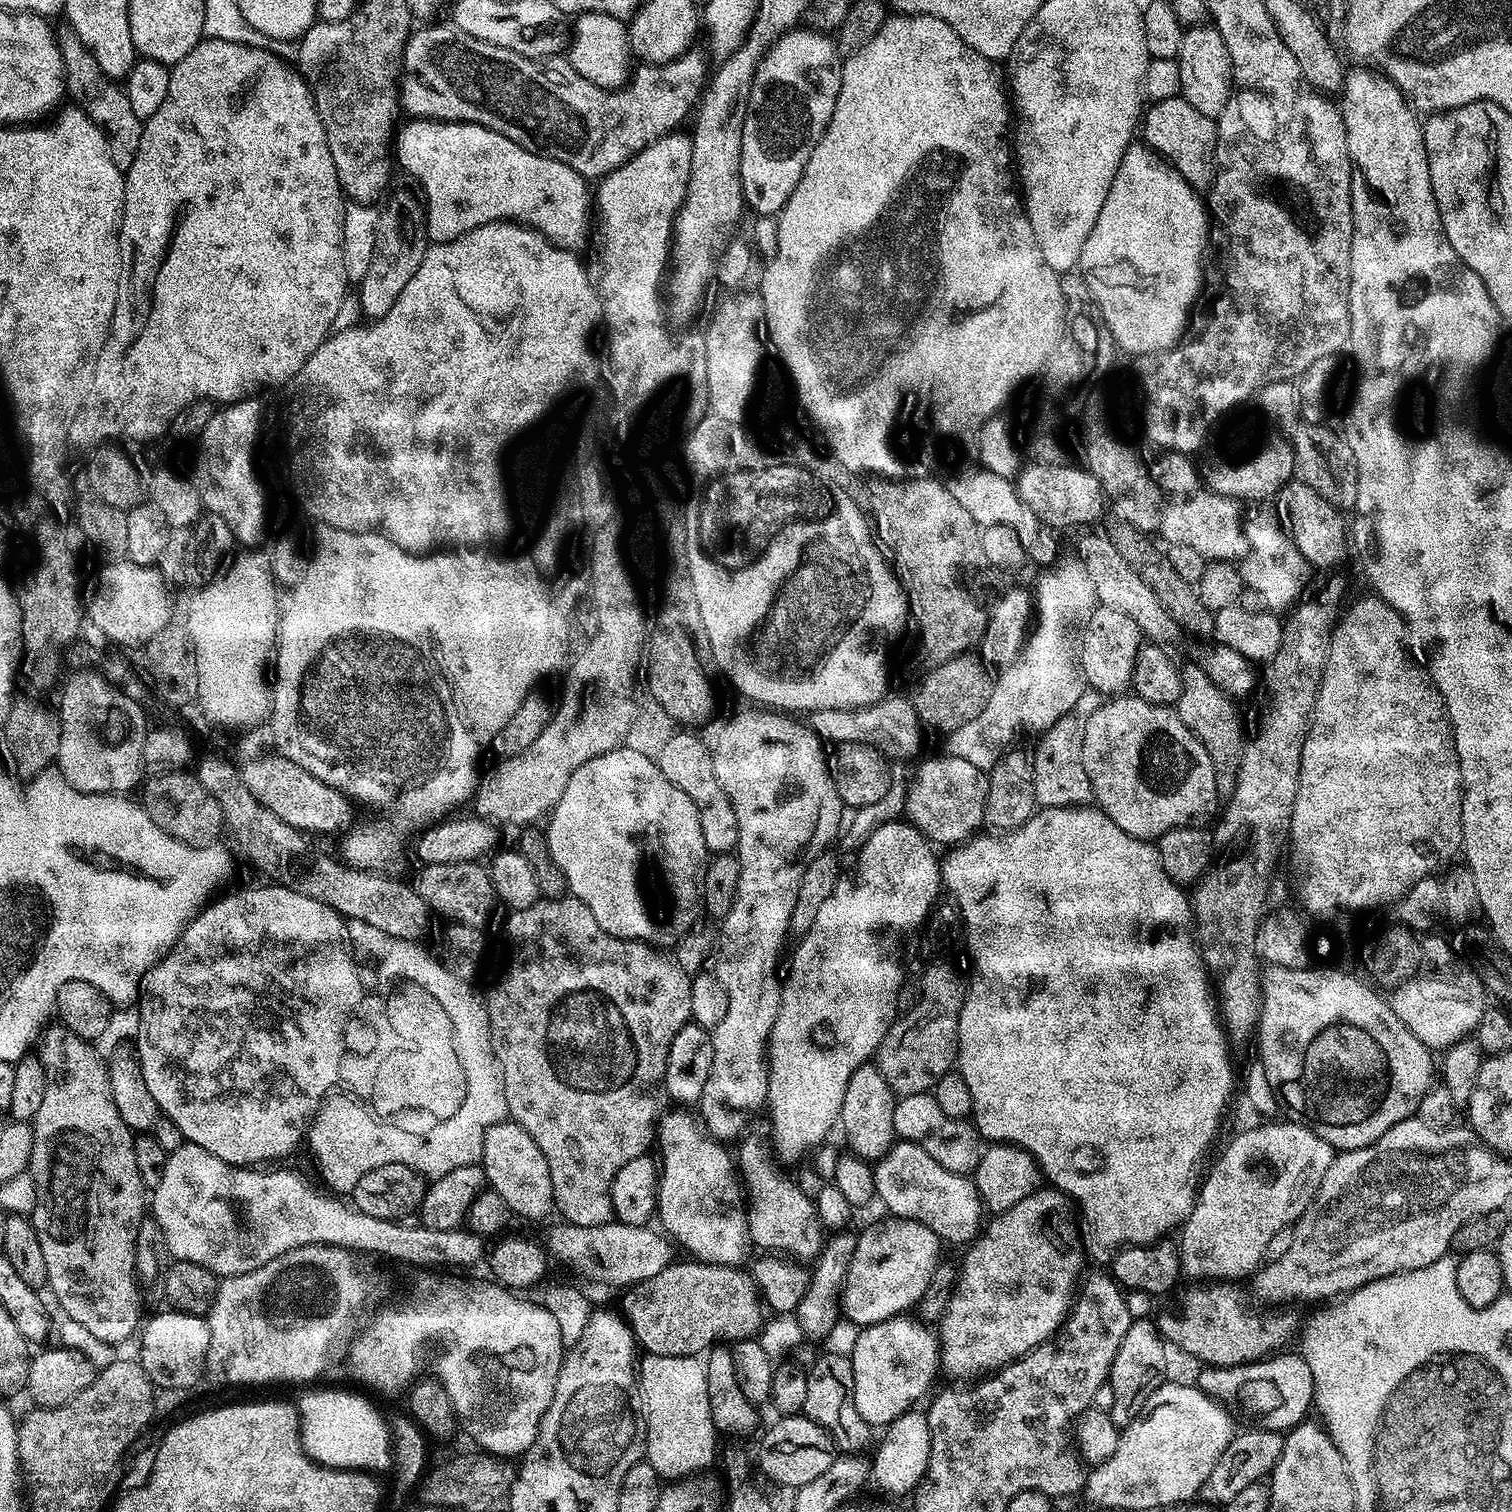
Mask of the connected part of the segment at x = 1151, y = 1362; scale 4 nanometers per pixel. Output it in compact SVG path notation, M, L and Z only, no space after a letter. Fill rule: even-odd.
M1133 1319L1132 1325L1128 1327L1118 1346L1118 1354L1114 1354L1114 1360L1108 1371L1107 1387L1112 1388L1110 1415L1118 1426L1137 1419L1139 1410L1144 1405L1144 1399L1154 1394L1154 1390L1165 1383L1164 1348L1166 1349L1165 1341L1151 1319Z

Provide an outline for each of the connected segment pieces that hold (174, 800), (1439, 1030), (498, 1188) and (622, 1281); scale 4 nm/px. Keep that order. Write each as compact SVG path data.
M164 770L153 776L156 776L153 780L143 781L142 803L152 821L161 830L170 834L175 840L195 848L204 848L221 839L220 832L225 831L222 810L216 799L204 789L202 782L198 782L198 778L191 771Z
M1437 934L1423 937L1425 965L1432 964L1433 976L1417 974L1394 988L1390 1003L1400 1022L1430 1050L1447 1050L1458 1041L1471 1037L1480 1027L1486 1011L1486 993L1471 963L1462 958Z
M511 1119L490 1126L482 1134L482 1167L487 1187L496 1192L506 1202L509 1213L513 1217L521 1216L524 1220L544 1220L554 1212L554 1182L550 1182L550 1166L546 1166L546 1158L538 1144L522 1126L513 1124Z
M567 1222L559 1223L548 1232L547 1255L555 1263L557 1260L558 1263L565 1264L570 1271L577 1272L578 1275L585 1276L586 1279L593 1280L596 1284L613 1284L614 1287L620 1288L619 1290L624 1290L631 1285L645 1283L650 1278L654 1278L654 1274L666 1270L668 1264L673 1263L673 1245L669 1237L661 1234L655 1227L652 1229L652 1226L630 1226L619 1222L602 1226L574 1226Z

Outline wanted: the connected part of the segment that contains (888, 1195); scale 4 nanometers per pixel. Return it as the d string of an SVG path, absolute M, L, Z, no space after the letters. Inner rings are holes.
M907 1142L893 1143L892 1147L880 1160L874 1164L874 1182L876 1183L876 1195L879 1203L884 1203L889 1208L893 1217L901 1220L913 1220L940 1237L941 1241L952 1244L967 1245L981 1231L982 1221L986 1216L986 1209L980 1199L976 1185L968 1176L959 1176L934 1162L926 1150L922 1150L920 1144L910 1144Z

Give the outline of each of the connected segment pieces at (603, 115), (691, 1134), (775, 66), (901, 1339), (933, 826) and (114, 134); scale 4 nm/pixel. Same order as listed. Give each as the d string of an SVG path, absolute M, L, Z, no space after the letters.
M436 23L417 27L406 42L400 78L401 109L409 112L409 117L422 120L481 124L510 138L510 142L518 142L518 146L526 150L570 166L585 178L603 178L625 164L630 157L637 156L659 136L675 133L676 126L697 101L705 79L703 58L696 50L689 50L668 64L641 63L640 69L631 73L630 83L625 87L615 90L599 88L594 86L594 82L582 78L582 74L578 74L567 59L531 60L528 56L514 54L514 50L482 42L451 23Z
M665 1111L658 1121L658 1148L662 1167L658 1172L658 1221L659 1227L677 1245L688 1251L689 1257L702 1264L721 1264L726 1268L740 1268L749 1263L754 1252L752 1239L748 1234L747 1214L745 1212L745 1193L738 1175L734 1156L727 1152L725 1145L714 1141L698 1125L695 1115L687 1116L687 1111Z
M793 27L769 45L756 65L752 84L748 87L748 98L744 101L740 181L745 205L762 216L776 216L790 198L794 186L798 186L798 178L802 178L802 170L834 114L840 89L842 56L835 43L823 31L800 27Z
M893 1318L861 1327L850 1349L854 1370L854 1406L858 1406L858 1414L870 1426L887 1426L909 1411L915 1400L923 1398L932 1382L932 1375L938 1372L938 1342L933 1329L915 1318L904 1319L908 1318Z
M940 754L933 760L919 761L920 769L916 772L916 781L906 788L903 815L907 823L927 836L933 845L948 844L956 846L976 827L984 824L988 777L964 758Z
M71 34L61 35L58 40L60 53L64 59L64 83L67 95L72 96L71 103L76 106L82 105L85 114L103 130L108 140L110 159L118 170L127 173L134 162L134 154L138 154L138 142L142 138L143 123L130 110L130 98L125 94L123 87L117 81L112 80L94 62L94 56L86 50L83 42Z

